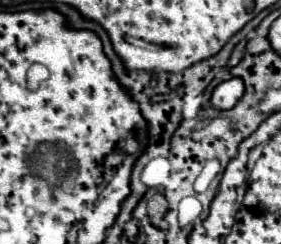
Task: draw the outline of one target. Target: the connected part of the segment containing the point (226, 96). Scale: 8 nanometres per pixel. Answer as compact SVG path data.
M231 77L229 81L223 81L223 83L219 83L219 85L213 89L209 103L211 103L211 107L221 109L221 111L233 109L235 103L243 97L243 93L245 93L243 79L241 79L241 77Z

